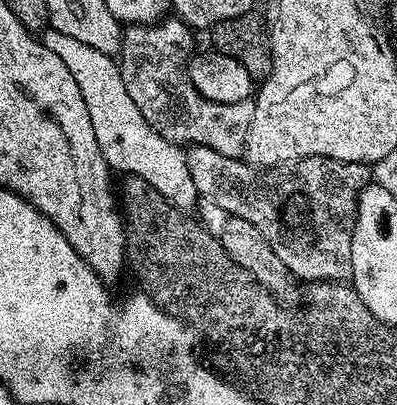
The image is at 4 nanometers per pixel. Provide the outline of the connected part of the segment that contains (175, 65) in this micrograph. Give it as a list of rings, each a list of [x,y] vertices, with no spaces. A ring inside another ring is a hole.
[[[169,18],[156,25],[124,28],[119,56],[123,85],[127,85],[127,93],[131,93],[131,101],[135,101],[143,121],[147,121],[147,125],[151,125],[168,143],[215,149],[215,153],[236,159],[245,145],[254,100],[247,98],[238,103],[207,101],[207,97],[191,85],[187,70],[195,51],[194,32],[181,19]]]

